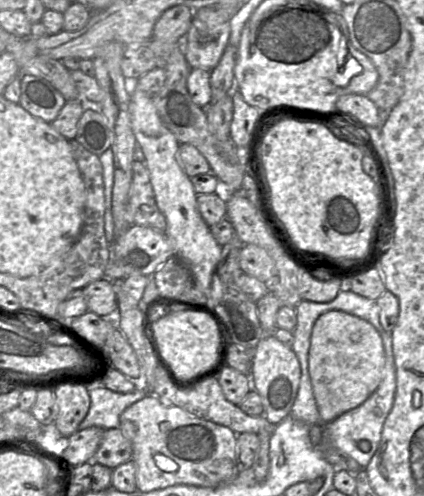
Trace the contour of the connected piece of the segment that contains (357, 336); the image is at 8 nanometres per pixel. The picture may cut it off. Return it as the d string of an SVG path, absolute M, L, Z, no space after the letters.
M339 310L319 316L309 348L309 376L323 423L361 405L380 385L386 363L382 341L368 321Z

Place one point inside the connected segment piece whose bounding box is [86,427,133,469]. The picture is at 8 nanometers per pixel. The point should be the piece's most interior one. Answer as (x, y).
(115, 448)

